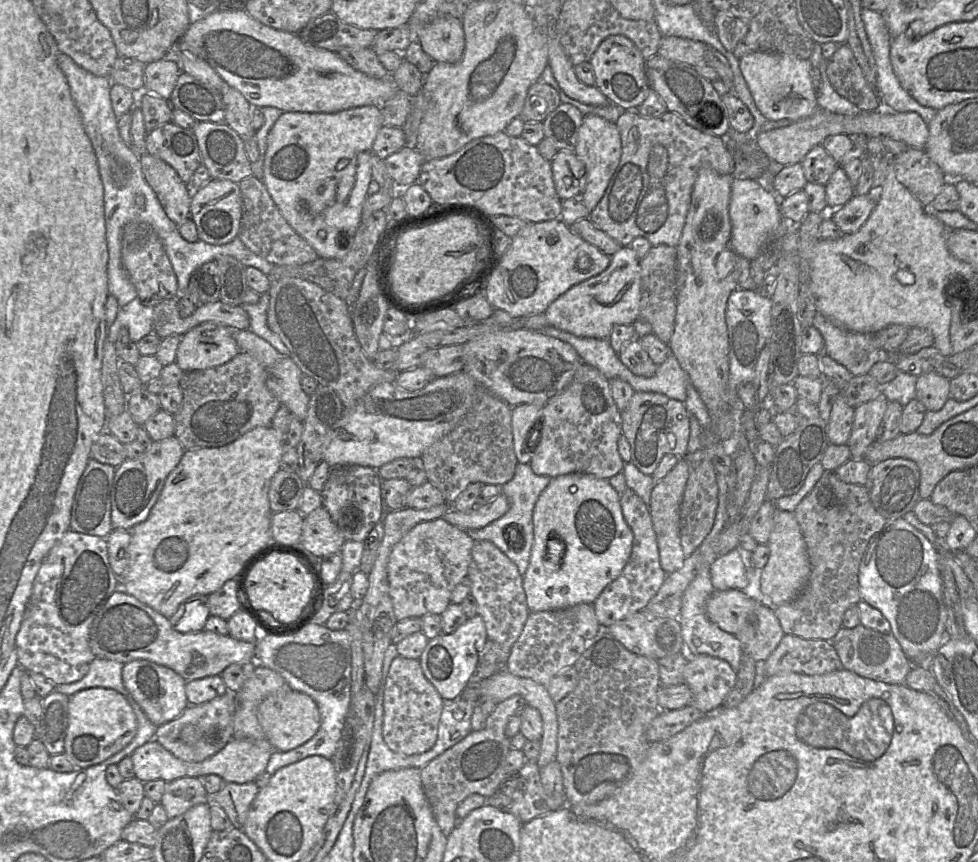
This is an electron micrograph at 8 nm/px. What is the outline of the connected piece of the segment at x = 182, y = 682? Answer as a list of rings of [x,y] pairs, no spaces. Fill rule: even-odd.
[[[134,660],[123,665],[122,680],[147,718],[157,727],[180,716],[189,705],[185,690],[187,681],[166,666]]]

